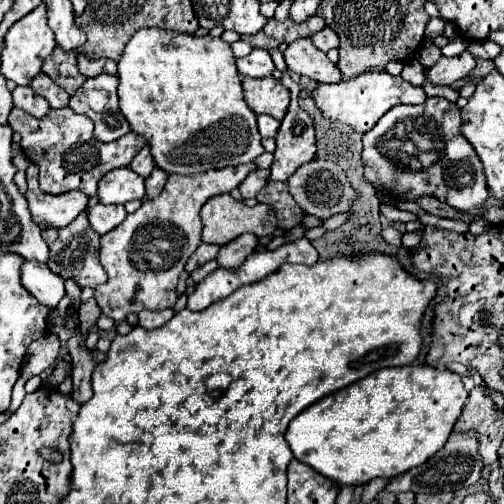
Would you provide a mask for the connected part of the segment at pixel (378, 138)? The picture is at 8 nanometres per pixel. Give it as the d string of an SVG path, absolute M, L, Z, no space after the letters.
M427 97L423 105L397 105L363 135L365 177L375 189L399 201L433 195L443 203L467 211L487 201L483 165L471 143L461 135L461 111L443 97Z

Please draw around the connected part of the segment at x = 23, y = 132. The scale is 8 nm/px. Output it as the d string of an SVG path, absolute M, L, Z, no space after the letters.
M69 107L51 109L45 117L35 119L23 109L13 109L9 115L9 125L21 135L21 149L29 161L39 167L39 187L45 193L61 195L73 189L83 191L93 197L97 193L97 183L105 173L115 167L127 167L145 145L145 139L137 133L129 133L113 143L101 143L93 137L93 123L85 115L73 113Z

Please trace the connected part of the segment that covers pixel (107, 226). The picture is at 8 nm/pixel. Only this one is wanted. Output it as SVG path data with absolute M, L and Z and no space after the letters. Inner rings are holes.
M97 203L93 207L89 207L89 223L91 227L99 233L99 235L105 235L109 233L111 229L115 229L123 219L125 219L125 207L123 205L103 205L103 203Z

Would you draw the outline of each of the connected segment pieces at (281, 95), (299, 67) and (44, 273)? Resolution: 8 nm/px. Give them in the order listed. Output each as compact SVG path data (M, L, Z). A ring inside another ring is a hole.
M243 77L245 103L259 115L267 113L281 121L289 105L289 89L275 77L269 79L249 79Z
M297 39L287 45L283 51L287 69L305 77L311 77L317 83L333 84L341 81L341 71L319 51L309 39Z
M23 261L21 283L29 293L33 293L47 307L55 307L61 301L61 297L65 295L63 279L53 275L39 261Z

